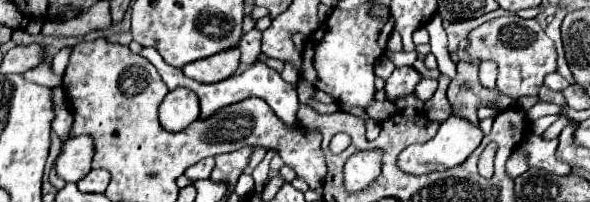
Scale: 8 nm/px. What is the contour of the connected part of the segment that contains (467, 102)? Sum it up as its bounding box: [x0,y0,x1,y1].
[447,63,515,127]

